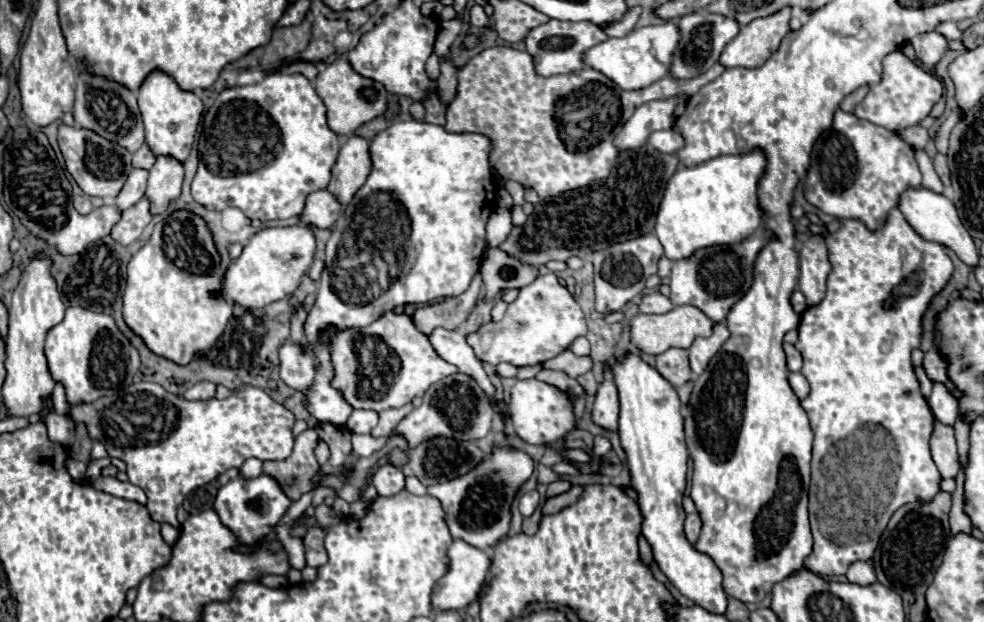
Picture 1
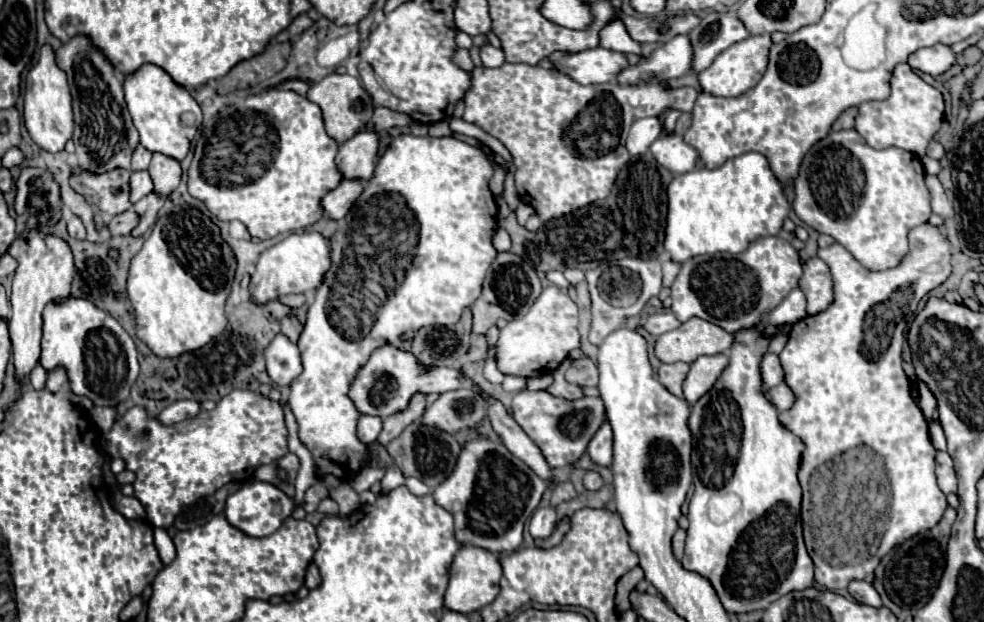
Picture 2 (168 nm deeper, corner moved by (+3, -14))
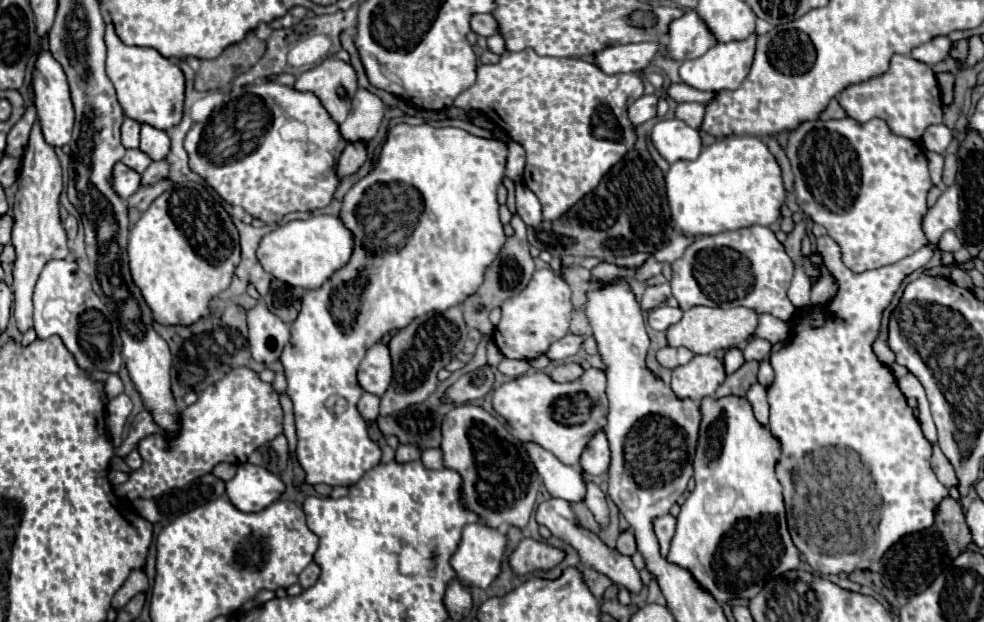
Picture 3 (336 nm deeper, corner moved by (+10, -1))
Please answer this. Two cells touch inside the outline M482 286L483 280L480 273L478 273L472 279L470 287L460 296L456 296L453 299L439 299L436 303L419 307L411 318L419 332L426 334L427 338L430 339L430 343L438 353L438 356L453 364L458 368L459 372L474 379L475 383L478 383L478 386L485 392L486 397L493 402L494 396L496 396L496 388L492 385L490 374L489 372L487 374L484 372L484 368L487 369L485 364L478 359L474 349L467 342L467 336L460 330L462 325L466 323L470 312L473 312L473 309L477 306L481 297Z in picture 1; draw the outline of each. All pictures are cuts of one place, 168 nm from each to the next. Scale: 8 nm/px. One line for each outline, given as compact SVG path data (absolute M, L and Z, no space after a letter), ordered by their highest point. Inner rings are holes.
M480 273L471 281L470 287L453 299L439 299L436 303L417 308L412 316L416 328L430 335L436 328L460 330L481 297L483 280Z
M436 328L432 334L427 335L427 338L430 339L430 343L440 358L453 364L459 372L474 379L475 383L478 383L478 386L485 392L486 397L494 401L496 388L492 385L490 374L484 372L484 368L487 369L485 364L478 359L462 330L450 331Z

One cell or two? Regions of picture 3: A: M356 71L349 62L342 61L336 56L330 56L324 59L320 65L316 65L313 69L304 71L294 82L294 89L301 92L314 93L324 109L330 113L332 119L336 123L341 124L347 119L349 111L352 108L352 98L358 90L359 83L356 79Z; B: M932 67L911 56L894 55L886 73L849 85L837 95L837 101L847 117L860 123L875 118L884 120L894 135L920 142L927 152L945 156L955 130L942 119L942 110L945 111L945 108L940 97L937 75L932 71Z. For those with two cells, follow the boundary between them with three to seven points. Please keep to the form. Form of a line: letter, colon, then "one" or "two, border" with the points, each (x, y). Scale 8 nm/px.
A: one
B: two, border (944, 122), (931, 124), (924, 131), (920, 141)

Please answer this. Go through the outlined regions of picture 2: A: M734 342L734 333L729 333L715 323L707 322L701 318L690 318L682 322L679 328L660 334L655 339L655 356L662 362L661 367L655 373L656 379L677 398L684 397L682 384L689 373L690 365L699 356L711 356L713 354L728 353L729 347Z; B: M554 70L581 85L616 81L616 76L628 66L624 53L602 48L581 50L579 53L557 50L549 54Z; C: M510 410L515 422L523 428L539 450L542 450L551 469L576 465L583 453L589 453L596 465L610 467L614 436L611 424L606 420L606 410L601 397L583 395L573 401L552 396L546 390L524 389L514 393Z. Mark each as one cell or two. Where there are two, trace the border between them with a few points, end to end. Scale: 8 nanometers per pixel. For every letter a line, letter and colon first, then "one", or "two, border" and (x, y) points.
A: two, border (662, 363), (684, 361), (690, 364)
B: one
C: two, border (605, 418), (588, 441), (586, 452)

